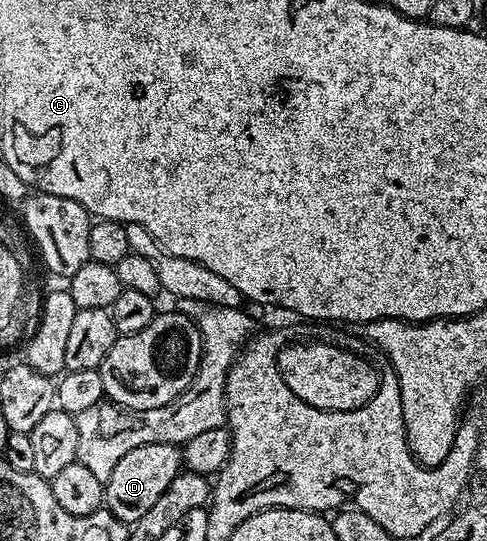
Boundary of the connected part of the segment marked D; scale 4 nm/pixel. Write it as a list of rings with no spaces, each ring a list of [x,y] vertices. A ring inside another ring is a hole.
[[[154,443],[141,445],[141,449],[132,449],[113,465],[113,473],[105,480],[103,501],[106,510],[113,513],[122,523],[134,525],[138,519],[154,505],[161,493],[169,489],[169,481],[177,477],[181,470],[181,451],[173,443]]]

